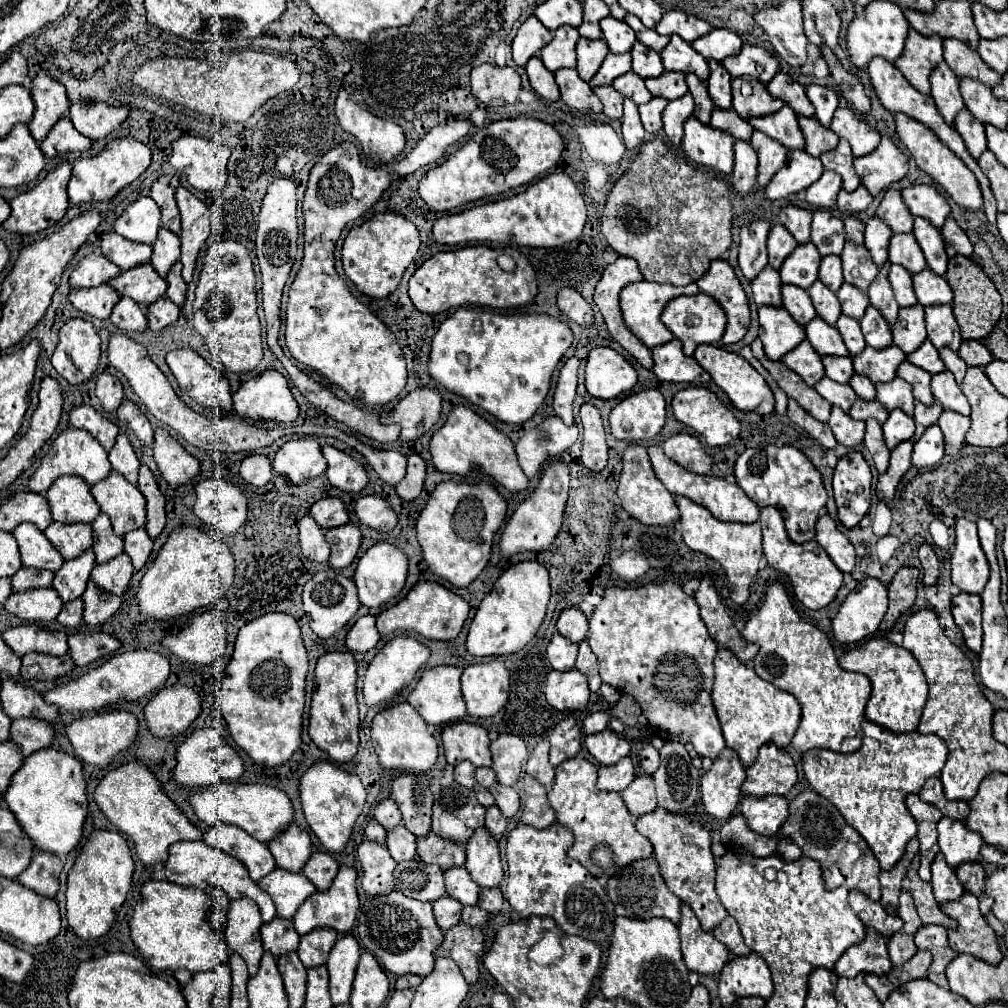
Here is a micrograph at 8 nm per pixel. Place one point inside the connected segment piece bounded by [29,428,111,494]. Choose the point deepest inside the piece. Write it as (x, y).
(75, 451)

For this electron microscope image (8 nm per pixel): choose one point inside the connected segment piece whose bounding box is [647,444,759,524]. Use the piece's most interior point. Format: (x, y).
(727, 501)

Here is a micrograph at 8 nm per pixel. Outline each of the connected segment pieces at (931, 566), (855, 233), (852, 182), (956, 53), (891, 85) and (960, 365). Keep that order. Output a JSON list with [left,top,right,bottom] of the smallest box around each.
[[919,542,939,586],[843,216,865,244],[819,138,861,192],[943,38,1001,86],[867,58,979,168],[939,346,967,384]]

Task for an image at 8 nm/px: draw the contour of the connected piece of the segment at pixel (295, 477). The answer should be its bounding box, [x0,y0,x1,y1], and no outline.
[273,438,327,484]

